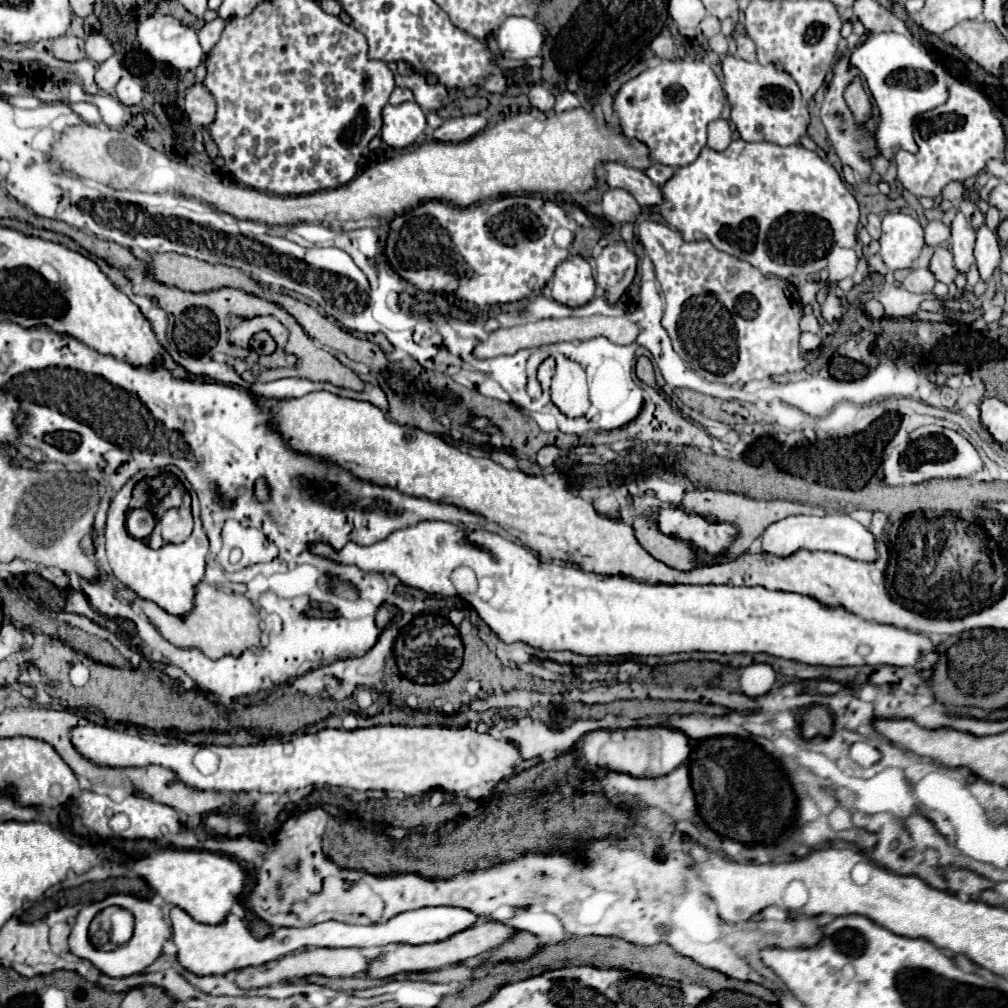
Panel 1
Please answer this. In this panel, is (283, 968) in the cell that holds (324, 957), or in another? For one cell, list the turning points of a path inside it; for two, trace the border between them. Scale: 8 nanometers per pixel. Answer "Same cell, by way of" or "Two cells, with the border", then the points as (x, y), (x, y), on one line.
Same cell, by way of (304, 966)

